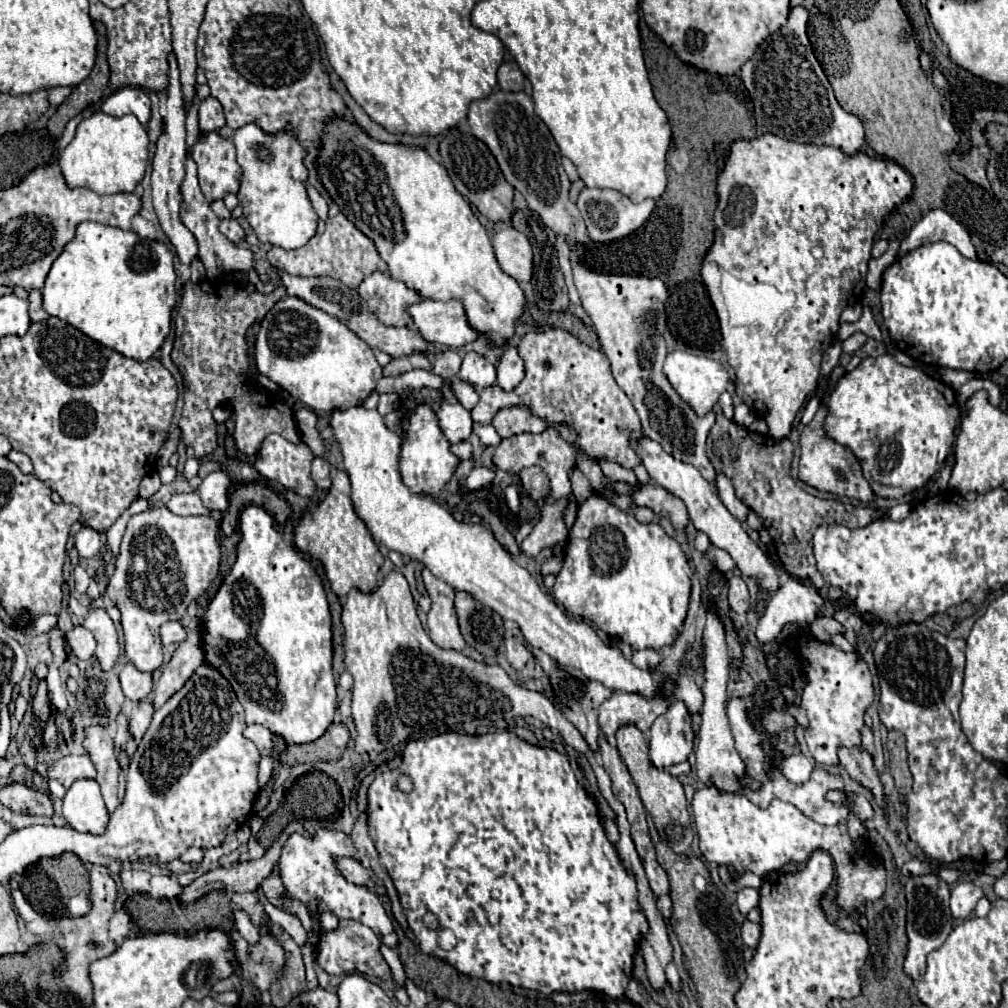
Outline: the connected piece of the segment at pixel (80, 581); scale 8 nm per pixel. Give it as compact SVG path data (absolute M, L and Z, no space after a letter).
M82 566L74 568L74 580L76 580L76 590L78 592L86 592L86 588L90 584L90 576L88 576L88 572Z

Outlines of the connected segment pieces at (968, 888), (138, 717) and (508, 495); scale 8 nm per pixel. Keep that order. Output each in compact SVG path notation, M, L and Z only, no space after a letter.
M960 882L960 884L956 884L952 888L952 898L950 898L952 916L960 918L960 920L966 920L974 912L974 908L976 908L976 904L978 904L978 900L982 896L984 896L982 888L976 886L976 884L972 884L972 882Z
M142 700L134 710L132 710L132 716L130 716L130 724L128 724L128 730L130 734L140 740L144 736L144 732L148 730L150 722L152 722L152 714L154 714L154 706L152 702L148 700Z
M510 484L504 491L504 498L508 508L516 514L518 512L518 506L520 506L520 500L518 500L518 489L514 484Z

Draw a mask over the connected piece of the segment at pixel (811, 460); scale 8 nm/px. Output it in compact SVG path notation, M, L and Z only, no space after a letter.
M822 404L820 410L816 412L816 416L812 418L812 422L804 428L804 432L800 436L800 448L802 448L800 480L816 490L824 490L824 492L830 492L836 496L848 496L848 498L856 498L860 502L874 502L876 496L874 496L868 480L862 474L858 458L852 454L852 450L848 450L848 446L842 446L826 436L826 432L824 432L826 414L828 414L828 406Z

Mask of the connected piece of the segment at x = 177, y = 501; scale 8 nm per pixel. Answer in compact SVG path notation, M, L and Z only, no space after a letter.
M176 494L170 498L166 506L180 516L198 516L198 514L208 516L210 514L210 510L200 502L198 494Z

